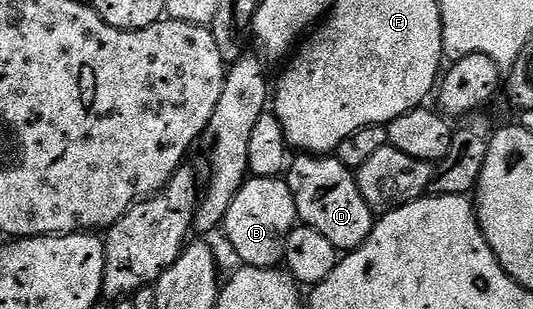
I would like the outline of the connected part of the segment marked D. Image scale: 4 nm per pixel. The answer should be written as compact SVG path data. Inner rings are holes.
M297 155L292 158L291 173L301 177L301 182L295 185L300 224L310 225L312 229L319 231L319 235L331 239L331 243L339 251L355 250L369 238L375 224L375 211L363 199L354 170L347 168L333 155Z

